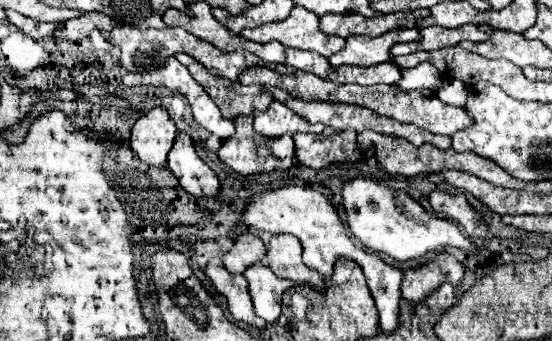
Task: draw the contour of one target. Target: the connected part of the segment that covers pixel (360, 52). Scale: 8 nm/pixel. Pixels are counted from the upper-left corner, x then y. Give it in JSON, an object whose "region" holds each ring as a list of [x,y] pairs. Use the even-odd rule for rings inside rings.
{"region":[[[399,28],[395,32],[387,32],[381,36],[349,36],[343,50],[329,58],[331,66],[341,64],[355,64],[355,66],[373,66],[387,62],[391,58],[389,50],[397,42],[417,42],[419,30],[417,28]]]}

